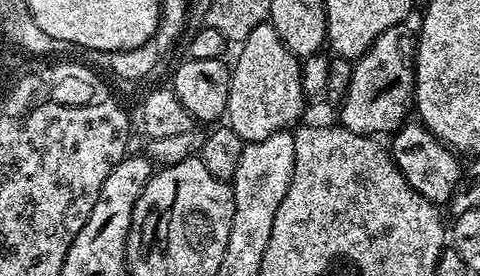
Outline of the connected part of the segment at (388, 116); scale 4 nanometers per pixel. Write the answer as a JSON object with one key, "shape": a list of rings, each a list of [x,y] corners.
{"shape":[[[401,24],[382,32],[376,43],[362,57],[355,59],[350,88],[339,103],[339,125],[345,126],[350,132],[369,136],[381,136],[384,133],[387,135],[399,130],[409,117],[416,92],[418,38],[406,27],[407,25]]]}

